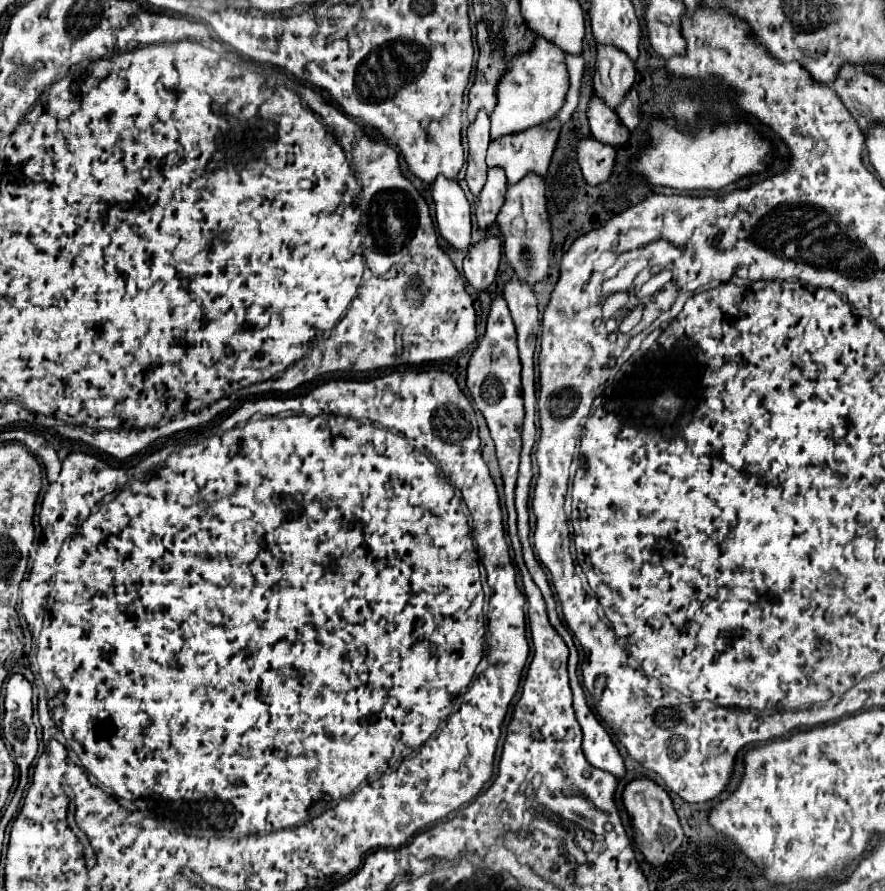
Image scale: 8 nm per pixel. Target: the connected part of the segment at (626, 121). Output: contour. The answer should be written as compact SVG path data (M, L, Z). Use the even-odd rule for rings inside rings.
M631 89L625 99L619 103L619 107L615 109L615 113L619 115L619 119L623 121L623 125L633 131L639 125L639 97L637 91Z

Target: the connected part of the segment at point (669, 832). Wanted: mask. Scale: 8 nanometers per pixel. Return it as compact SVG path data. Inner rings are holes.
M637 777L637 779L629 781L623 789L623 805L633 823L635 845L641 849L645 859L651 865L665 863L677 851L679 843L683 841L683 831L681 831L681 825L679 825L679 819L673 809L669 793L661 785L657 785L653 779Z

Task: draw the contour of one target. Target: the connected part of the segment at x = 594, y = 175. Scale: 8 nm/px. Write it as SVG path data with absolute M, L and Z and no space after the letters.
M595 137L579 139L577 163L583 171L585 181L589 185L597 185L597 183L609 179L613 163L615 163L615 149L607 143L597 141Z

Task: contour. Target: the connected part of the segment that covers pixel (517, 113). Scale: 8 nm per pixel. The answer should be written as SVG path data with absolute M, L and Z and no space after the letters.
M537 37L529 51L517 55L509 63L507 71L501 75L497 83L497 105L491 113L491 139L525 131L527 127L539 125L557 115L557 111L565 103L567 87L569 75L563 51L545 37Z

